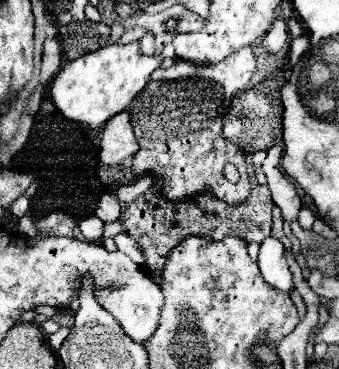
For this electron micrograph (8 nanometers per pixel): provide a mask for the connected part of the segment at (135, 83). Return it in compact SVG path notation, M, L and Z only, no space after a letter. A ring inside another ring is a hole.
M132 41L128 45L106 45L66 63L50 83L50 95L66 119L86 125L102 125L120 111L128 109L160 63L160 57L146 57L140 53L140 41Z

